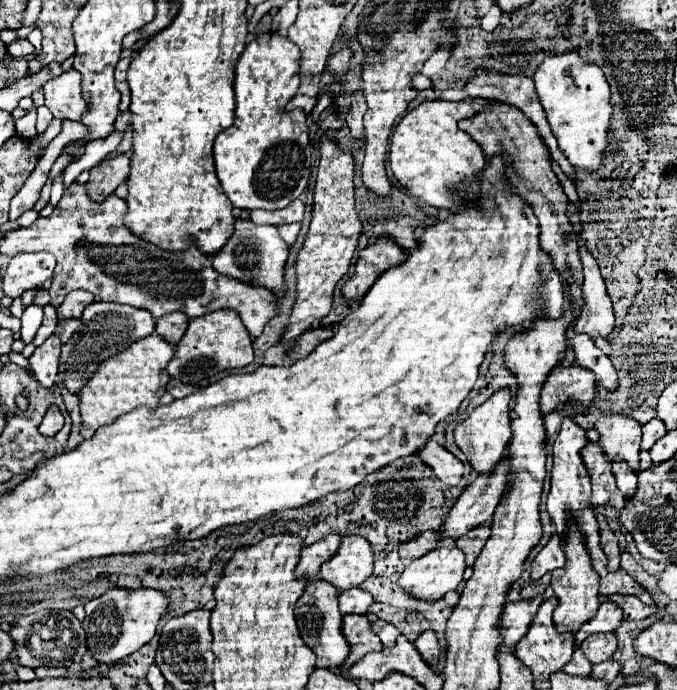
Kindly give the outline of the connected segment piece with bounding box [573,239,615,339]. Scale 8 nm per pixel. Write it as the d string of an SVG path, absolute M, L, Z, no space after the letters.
M579 241L579 257L583 263L583 283L581 283L581 311L573 321L575 333L587 333L589 337L607 337L613 331L613 309L611 299L605 291L605 281L599 273L599 265L585 245Z

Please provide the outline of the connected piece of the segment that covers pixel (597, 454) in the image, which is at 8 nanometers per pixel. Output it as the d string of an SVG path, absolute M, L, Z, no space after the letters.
M587 443L581 451L581 457L585 461L585 467L589 471L591 483L593 483L593 495L591 495L591 505L605 505L611 499L611 493L617 489L615 485L615 475L611 473L611 461L605 459L603 447L599 443Z

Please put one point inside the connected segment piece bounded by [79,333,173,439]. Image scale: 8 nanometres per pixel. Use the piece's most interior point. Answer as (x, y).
(136, 376)

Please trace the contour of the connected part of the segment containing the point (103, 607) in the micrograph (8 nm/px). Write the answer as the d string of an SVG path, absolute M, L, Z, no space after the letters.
M141 585L139 589L109 589L101 597L85 603L87 615L83 621L83 629L87 633L87 649L99 663L123 661L151 641L157 631L157 623L165 615L167 607L167 595L151 587Z

